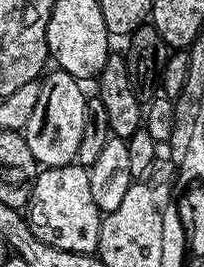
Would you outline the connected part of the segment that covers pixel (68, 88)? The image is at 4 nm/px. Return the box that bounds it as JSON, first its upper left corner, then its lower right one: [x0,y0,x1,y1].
[25,70,89,168]

